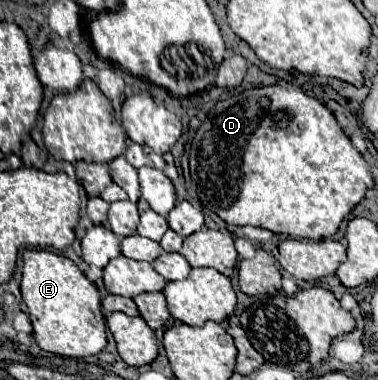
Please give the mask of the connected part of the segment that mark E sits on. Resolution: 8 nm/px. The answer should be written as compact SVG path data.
M27 249L23 253L21 295L29 309L35 341L43 351L83 359L107 347L107 325L101 313L99 291L71 259L43 249Z

